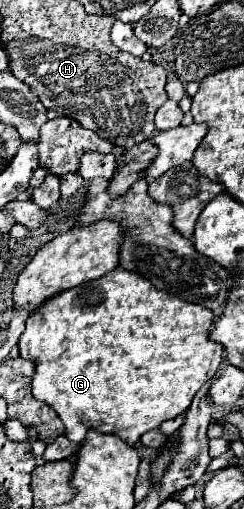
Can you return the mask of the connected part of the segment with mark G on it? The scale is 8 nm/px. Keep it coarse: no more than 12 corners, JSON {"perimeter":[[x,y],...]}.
{"perimeter":[[116,267],[46,299],[20,357],[66,437],[182,415],[212,311]]}

